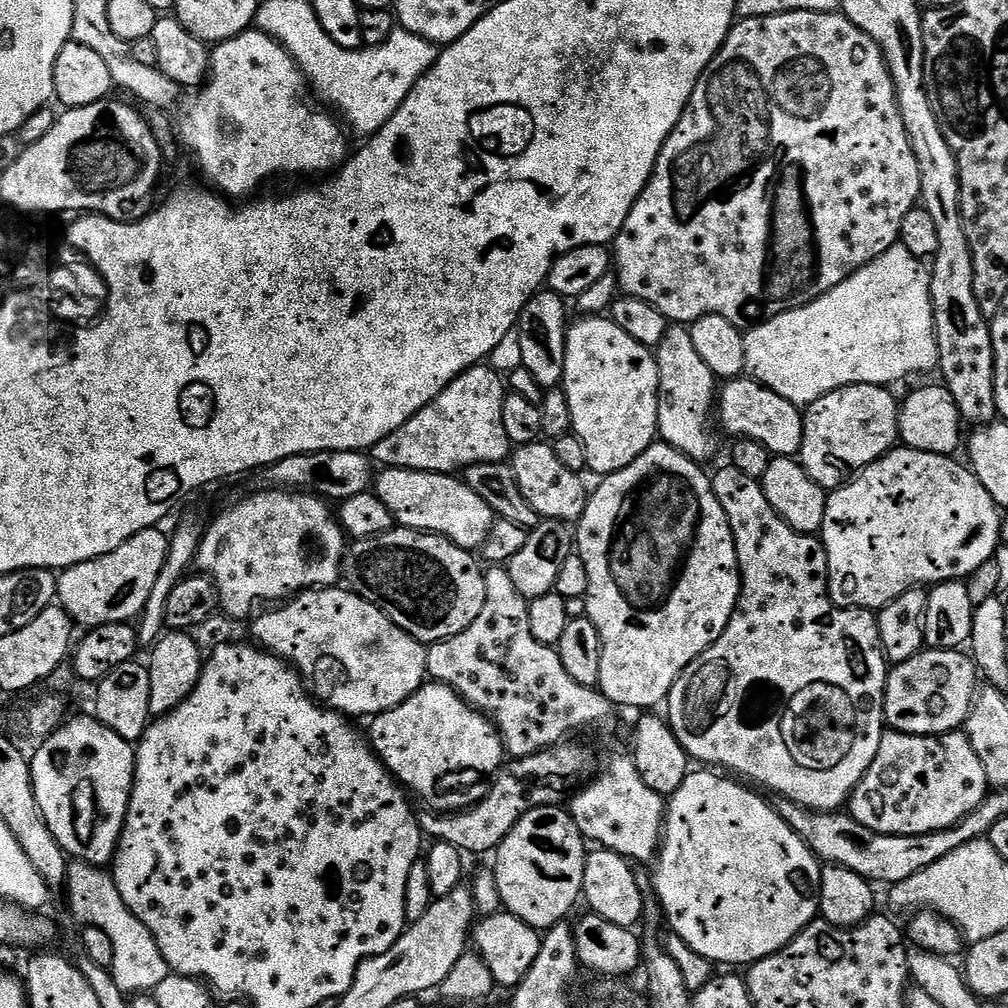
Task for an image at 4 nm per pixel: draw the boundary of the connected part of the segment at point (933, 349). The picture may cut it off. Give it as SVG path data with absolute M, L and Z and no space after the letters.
M897 242L894 246L890 246L890 250L886 250L881 256L875 256L867 264L863 264L854 274L845 276L842 282L838 282L838 286L834 286L826 294L822 294L814 302L803 304L801 308L795 308L789 312L778 314L774 318L765 320L763 324L756 328L749 328L744 332L744 341L746 342L746 366L745 373L751 379L757 380L759 384L765 384L770 390L774 390L774 394L782 394L782 398L786 398L786 402L797 406L807 406L818 402L820 396L830 394L839 388L845 388L851 384L883 384L885 386L893 386L899 380L904 380L907 376L916 376L919 372L928 372L937 367L940 363L940 355L938 354L938 342L936 341L936 331L934 330L934 314L932 313L932 299L930 298L930 278L932 277L929 265L923 259L914 254L910 254L910 250L906 250L906 246Z

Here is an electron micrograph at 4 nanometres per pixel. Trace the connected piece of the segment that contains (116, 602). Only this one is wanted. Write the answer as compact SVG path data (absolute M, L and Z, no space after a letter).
M159 527L142 530L134 534L134 538L122 542L118 550L110 550L110 554L102 554L102 558L94 558L90 562L78 562L78 566L70 566L59 573L56 581L56 600L59 607L72 619L73 625L84 624L85 629L90 629L107 624L126 624L139 617L150 598L150 590L154 590L154 582L158 582L158 574L162 574L162 566L166 562L169 533L160 531Z

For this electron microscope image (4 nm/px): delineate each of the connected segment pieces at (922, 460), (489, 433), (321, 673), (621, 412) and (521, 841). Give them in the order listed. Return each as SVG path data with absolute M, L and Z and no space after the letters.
M897 446L880 460L872 463L869 468L863 468L848 483L828 492L822 543L828 559L828 594L838 607L879 610L885 608L890 602L894 602L894 598L898 598L898 594L911 588L935 586L943 584L945 580L964 580L970 574L974 574L974 570L978 570L978 566L982 566L982 562L995 557L997 548L1002 544L1000 539L1001 509L994 502L994 498L990 498L990 494L986 494L986 486L982 486L982 482L978 482L971 467L965 466L963 463L960 465L958 461L959 459L950 456L939 456L922 450Z
M490 366L467 368L434 402L374 445L370 450L371 459L384 468L445 474L456 474L482 462L503 464L514 448L502 423L505 395L506 384L501 373Z
M347 587L314 588L264 611L251 621L251 639L265 652L290 662L300 673L301 681L309 693L333 712L349 718L371 718L406 702L406 698L410 698L426 683L428 648L406 634L406 630L402 630L382 610L378 610L378 606L366 602Z
M585 315L584 320L580 320L571 325L568 329L568 341L566 342L566 362L564 363L564 383L562 385L566 398L570 402L570 418L572 419L572 432L577 438L582 442L582 446L586 446L586 462L588 463L588 472L594 474L597 472L597 477L603 478L614 474L618 470L622 470L626 466L630 466L630 462L634 462L634 458L638 458L648 449L649 446L657 439L658 436L658 398L660 397L660 379L658 378L658 366L656 365L656 358L653 352L653 349L642 346L642 342L634 342L634 338L630 338L630 334L626 334L618 326L614 326L614 322L611 318L605 318L603 315L599 316L590 316Z
M560 806L530 810L506 834L500 847L495 849L495 856L494 871L502 905L531 928L547 930L567 921L572 907L581 903L586 841L571 811Z

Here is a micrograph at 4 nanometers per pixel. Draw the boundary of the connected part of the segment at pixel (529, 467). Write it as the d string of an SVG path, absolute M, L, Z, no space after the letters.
M551 443L521 444L511 453L510 463L514 478L518 478L518 490L522 490L522 498L534 506L537 517L560 520L566 525L580 521L588 505L590 488L584 485L585 477L581 473L566 470L566 466L558 462Z

